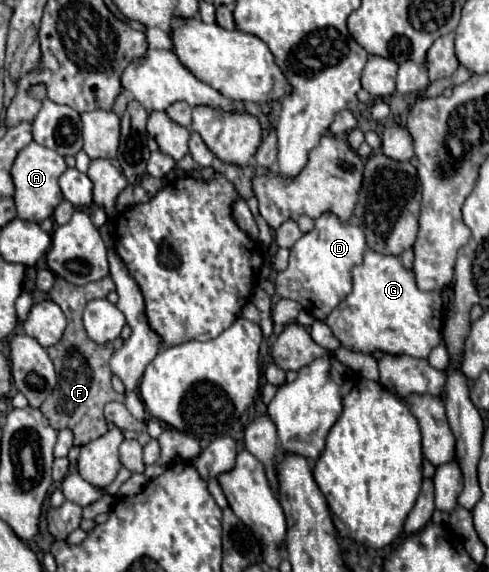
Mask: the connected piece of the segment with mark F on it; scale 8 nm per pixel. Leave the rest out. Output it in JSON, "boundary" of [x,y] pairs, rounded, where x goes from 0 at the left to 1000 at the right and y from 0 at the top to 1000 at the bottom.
{"boundary":[[[225,483],[213,490],[200,490],[196,497],[176,497],[172,503],[155,503],[155,497],[139,497],[135,490],[115,486],[110,503],[102,510],[102,521],[127,538],[139,570],[131,577],[131,587],[98,608],[98,619],[106,622],[106,633],[115,636],[115,654],[119,654],[119,671],[110,685],[98,692],[98,699],[82,710],[86,724],[98,731],[102,745],[110,752],[147,752],[151,755],[151,780],[172,780],[209,759],[217,759],[221,741],[213,734],[209,713],[225,699],[254,699],[254,689],[233,685],[225,661],[229,647],[221,643],[221,629],[229,626],[229,615],[237,615],[254,594],[233,594],[221,601],[196,601],[180,591],[172,566],[168,566],[168,545],[176,531],[188,521],[217,521],[221,510],[233,507],[233,493]]]}

